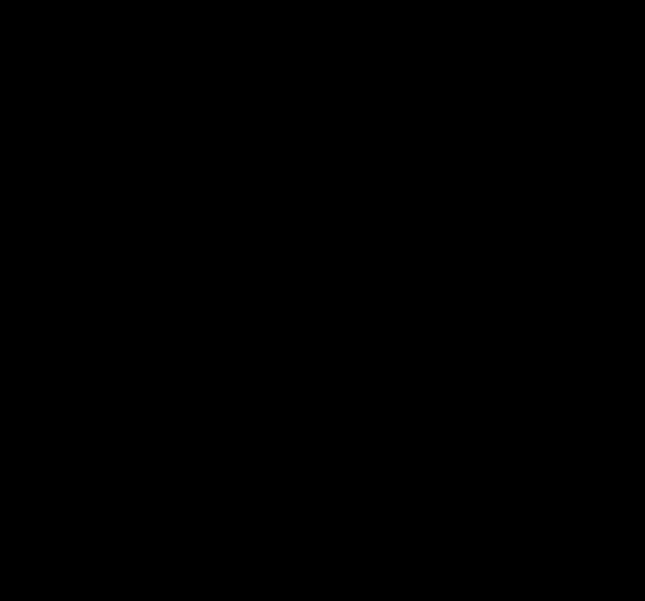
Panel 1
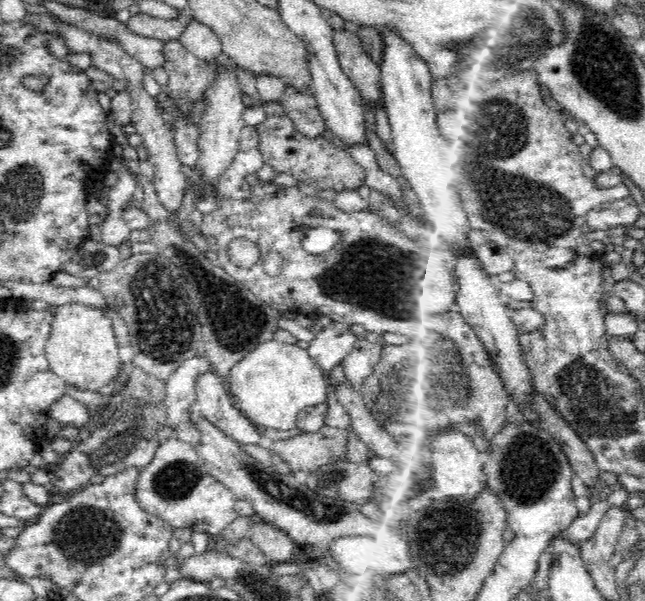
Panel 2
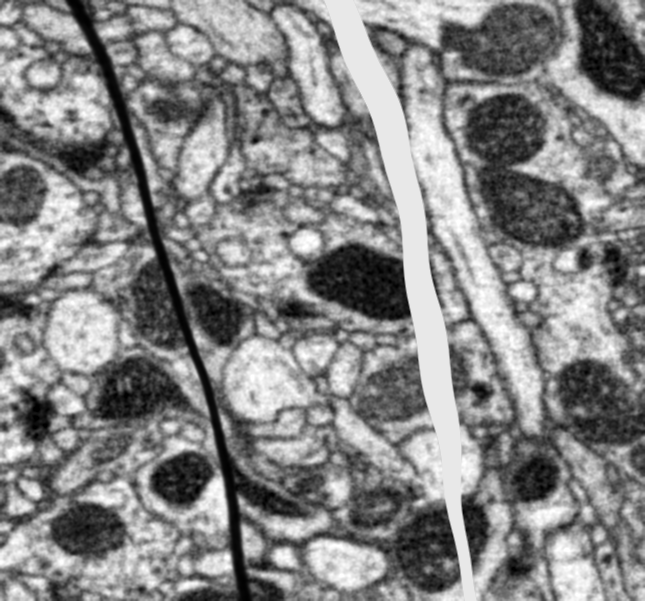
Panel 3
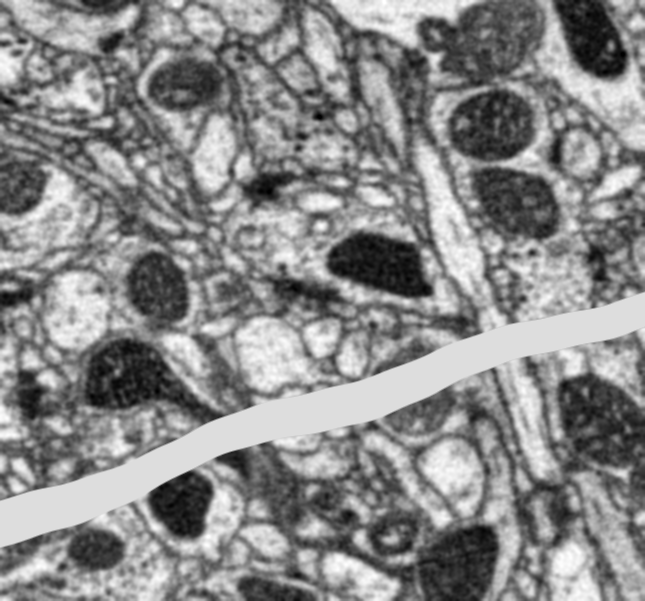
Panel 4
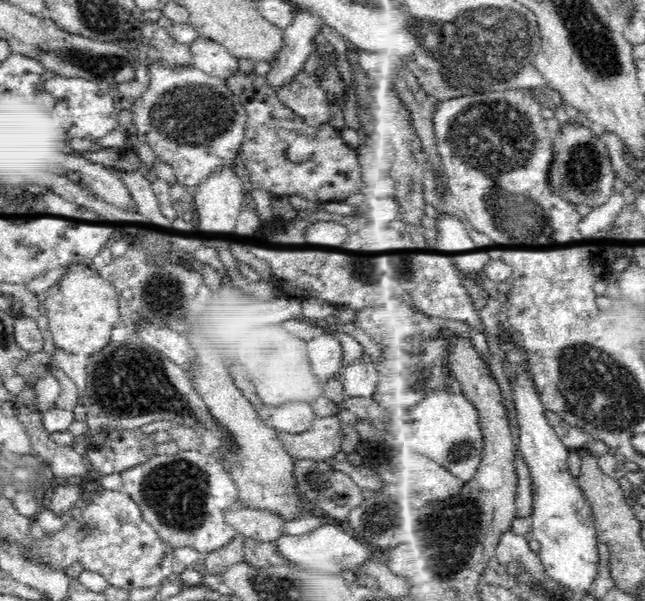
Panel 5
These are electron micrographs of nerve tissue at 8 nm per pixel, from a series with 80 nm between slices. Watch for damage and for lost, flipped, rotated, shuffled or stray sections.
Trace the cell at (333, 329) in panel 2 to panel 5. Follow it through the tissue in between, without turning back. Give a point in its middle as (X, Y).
(326, 353)

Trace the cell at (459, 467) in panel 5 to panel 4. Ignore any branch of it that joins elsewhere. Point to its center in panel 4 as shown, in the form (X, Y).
(456, 468)

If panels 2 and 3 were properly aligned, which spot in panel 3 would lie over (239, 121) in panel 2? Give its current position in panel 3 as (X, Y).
(224, 121)

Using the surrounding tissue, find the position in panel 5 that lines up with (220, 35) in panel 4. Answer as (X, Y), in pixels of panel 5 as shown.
(227, 70)

